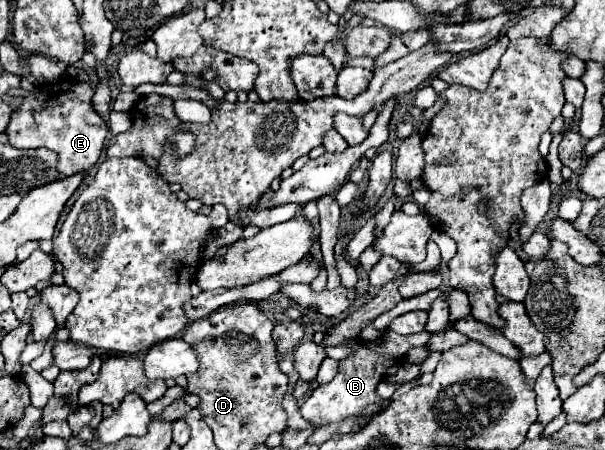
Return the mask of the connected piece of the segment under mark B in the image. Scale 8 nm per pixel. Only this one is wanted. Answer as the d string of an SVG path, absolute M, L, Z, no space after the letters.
M385 329L385 333L373 341L363 341L361 337L345 339L341 345L349 347L349 355L339 361L339 371L333 381L319 385L313 389L309 399L301 405L301 415L311 421L315 427L327 425L327 423L337 423L345 419L363 419L365 407L377 403L381 405L381 411L385 409L385 401L377 395L377 385L385 379L387 371L407 355L409 349L421 347L429 343L429 333L413 333L413 335L399 335L395 331Z

